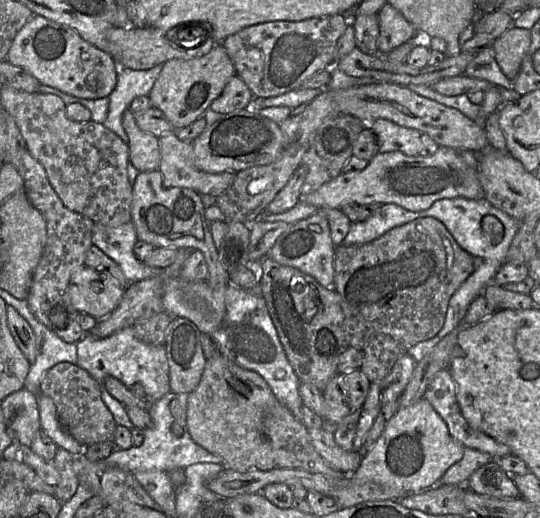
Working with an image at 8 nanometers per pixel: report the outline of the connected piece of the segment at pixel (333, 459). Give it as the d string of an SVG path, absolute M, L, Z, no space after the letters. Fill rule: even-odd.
M325 424L325 428L308 429L308 433L316 451L333 469L343 473L352 473L360 466L364 455L360 451L356 451L356 450L347 451L342 449L335 442L333 431L329 428L326 428L326 424Z

